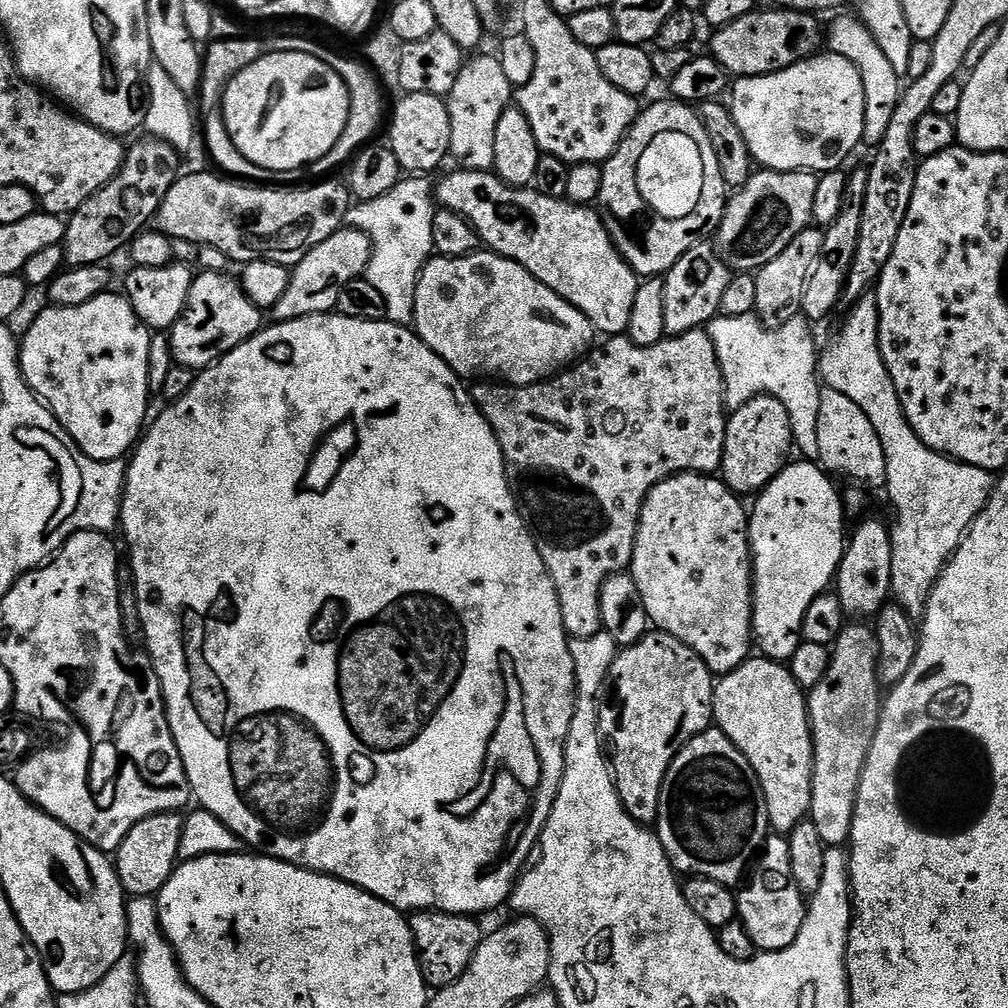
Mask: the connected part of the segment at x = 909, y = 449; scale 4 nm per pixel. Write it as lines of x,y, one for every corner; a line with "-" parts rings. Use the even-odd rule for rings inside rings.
875,295
861,296
860,301
847,311
844,325
820,356
820,376
824,379
823,387
846,394
854,406
862,409
862,414
870,418
870,426
874,426
874,434
878,434
878,442
882,442
882,454
886,458
886,493
896,511
896,521
890,524
891,599
909,617
920,618
928,609
928,599
940,572
986,506
994,487
994,476
984,468
934,452
917,438
916,431
904,417
894,382
882,362
878,338
880,315

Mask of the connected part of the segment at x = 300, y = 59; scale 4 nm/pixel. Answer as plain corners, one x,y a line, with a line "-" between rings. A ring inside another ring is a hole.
278,50
278,52
265,51
252,65
246,66
240,73
232,77
223,90
222,115
226,122
226,130
230,134
234,146
238,146
241,154
250,162
254,162
254,166
265,168
271,172
300,172
307,169
309,164
318,162
318,158
330,154
330,150
334,150
338,138
342,138
342,130
346,130
346,122
350,119
350,94
348,93
348,87
342,82
340,75
326,61
319,55
317,57
311,56
309,52
308,50
301,52
285,50

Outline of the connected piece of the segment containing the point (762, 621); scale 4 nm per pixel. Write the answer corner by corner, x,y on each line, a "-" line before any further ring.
799,462
800,464
785,463
784,468
766,485
761,488
755,497
756,505
750,508
748,517
748,547
752,550
752,638
755,647
760,648
759,655
769,660
777,662
787,662
791,660
794,650
798,650
798,646
802,642
800,631
802,630
802,618
806,618
806,610
810,606
810,602
814,602
814,598
825,595
829,591
830,585
836,579
836,571
844,557
846,547
846,528
844,532
844,519
846,513
844,511
844,501
842,499
841,489
836,489
832,485
833,477
819,463
816,462

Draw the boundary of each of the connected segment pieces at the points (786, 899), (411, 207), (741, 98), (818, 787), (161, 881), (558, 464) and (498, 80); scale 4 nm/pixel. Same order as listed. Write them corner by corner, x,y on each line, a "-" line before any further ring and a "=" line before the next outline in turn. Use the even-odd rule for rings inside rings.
772,834
765,839
739,889
736,910
746,934
750,934
752,944
760,952
781,952
794,942
794,938
798,938
798,930
802,930
804,921
806,900
792,877
790,846
783,835
=
420,174
415,178
402,178
394,190
386,190
382,198
362,200
353,203
348,209
346,224
357,228
368,235
372,243
372,253
368,262
366,279
370,286
378,289
378,294
386,298
386,317
393,324
411,325
416,319
416,283
420,280
420,271
433,259
432,243
434,242
434,214
438,205
434,199
434,184
427,175
=
825,51
823,54
810,56
807,60
798,62
794,66
790,66
781,72
768,72
765,76
739,77
739,79
731,85
730,96
731,92
732,100
730,99
730,107
732,109
732,117
734,118
734,122
738,122
738,130
742,130
742,138
746,138
746,146
750,150
753,161
755,161
761,169
774,172
815,172
817,174
835,172
845,167
843,165
844,159
846,159
856,147
861,147
864,138
864,115
866,114
866,98
864,97
864,87
862,86
862,74
858,74
854,62
850,62
838,54
=
852,622
841,628
840,637
831,645
828,669
822,682
806,696
808,729
812,735
808,818
828,848
841,847
851,839
860,774
874,742
876,727
880,725
882,685
876,677
876,634
864,624
867,623
=
163,812
138,822
124,835
124,840
114,853
114,863
120,884
129,897
155,897
162,890
162,886
166,886
170,874
180,860
178,842
182,840
183,825
183,815
=
695,328
686,334
678,334
677,336
668,336
658,341
654,346
638,346
627,335
621,334
603,341
605,344
593,347
579,362
571,365
567,370
555,375
551,380
542,380
539,384
527,384
526,386
516,386
515,384
502,384
499,382
476,382
471,385
470,395
472,401
478,406
478,410
486,418
486,422
490,426
490,430
494,430
494,434
498,438
498,446
504,455
504,471
508,473
508,486
512,489
512,497
516,500
516,509
520,511
520,517
524,519
524,524
528,527
528,532
534,538
534,546
538,550
538,554
542,554
542,562
546,566
546,570
550,574
550,578
554,582
554,590
558,596
558,606
562,612
562,622
564,628
568,632
572,640
581,640
582,638
590,638
594,634
602,631
600,626
600,607
598,606
598,598
600,597
600,587
607,576
613,576
616,572
625,571
632,563
632,554
634,552
634,542
636,541
636,527
640,521
640,510
644,505
644,500
650,494
650,490
655,484
660,484
664,480
669,480
672,476
679,476
682,472
698,472
701,474
716,474
721,471
720,463
724,457
724,430
726,427
726,401
724,399
724,375
720,369
718,356
714,350
714,344
708,336
704,328
=
497,55
478,56
463,65
457,80
449,94
447,94
445,104
447,112
450,114
451,124
451,157
462,162
461,164
469,171
489,171
494,160
494,131
498,126
498,120
505,109
511,105
514,98
512,84
507,81
506,74
503,73
502,64

